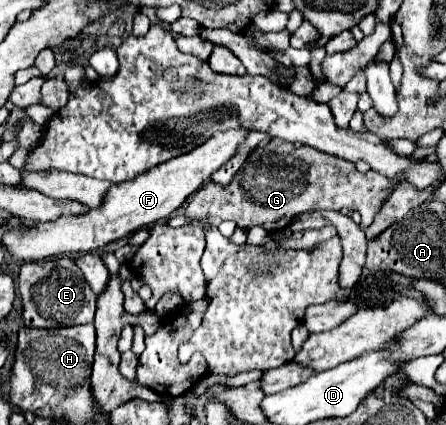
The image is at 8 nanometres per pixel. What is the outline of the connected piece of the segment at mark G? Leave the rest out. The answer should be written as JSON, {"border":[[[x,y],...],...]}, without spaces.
{"border":[[[273,138],[265,148],[255,150],[245,160],[229,184],[223,186],[209,180],[203,188],[199,188],[187,204],[185,214],[197,220],[209,214],[207,218],[215,226],[223,220],[233,220],[237,228],[243,230],[263,226],[269,232],[279,232],[303,212],[347,208],[359,210],[365,222],[363,228],[367,228],[395,188],[395,182],[373,170],[361,174],[351,162],[331,158],[329,154],[319,154],[319,150],[311,150],[309,146],[295,148],[291,142]]]}

